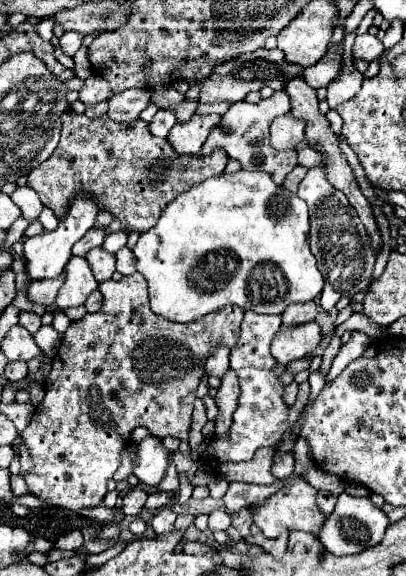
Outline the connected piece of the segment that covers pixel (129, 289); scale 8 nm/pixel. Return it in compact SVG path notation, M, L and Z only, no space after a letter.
M139 273L121 277L121 281L105 281L99 285L99 291L103 293L103 307L97 313L87 313L83 319L73 321L65 331L61 347L53 357L51 373L43 383L45 397L21 433L33 459L33 469L23 477L29 493L49 505L75 513L103 503L107 481L119 467L119 453L129 443L135 427L147 427L159 439L171 435L179 441L189 441L193 401L197 399L199 381L205 375L205 363L217 345L235 347L233 343L239 341L243 321L241 307L213 311L195 323L159 319L159 315L149 311L147 281Z

